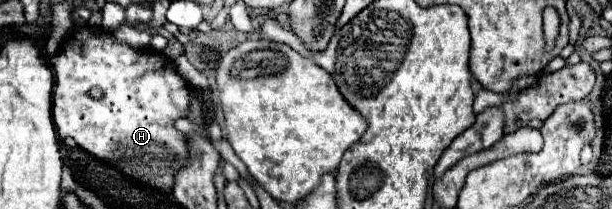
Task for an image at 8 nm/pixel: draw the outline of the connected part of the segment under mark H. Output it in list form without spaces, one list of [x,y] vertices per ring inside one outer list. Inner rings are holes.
[[[73,28],[65,40],[65,50],[55,54],[55,94],[53,94],[53,122],[57,134],[63,140],[71,136],[89,154],[107,160],[111,166],[133,176],[141,184],[171,190],[173,176],[177,168],[187,160],[185,136],[175,130],[173,120],[183,118],[189,110],[187,82],[177,74],[173,61],[161,53],[148,49],[135,49],[117,44],[113,36],[93,36],[89,28]],[[91,88],[101,88],[103,98],[93,100],[87,92]]]

